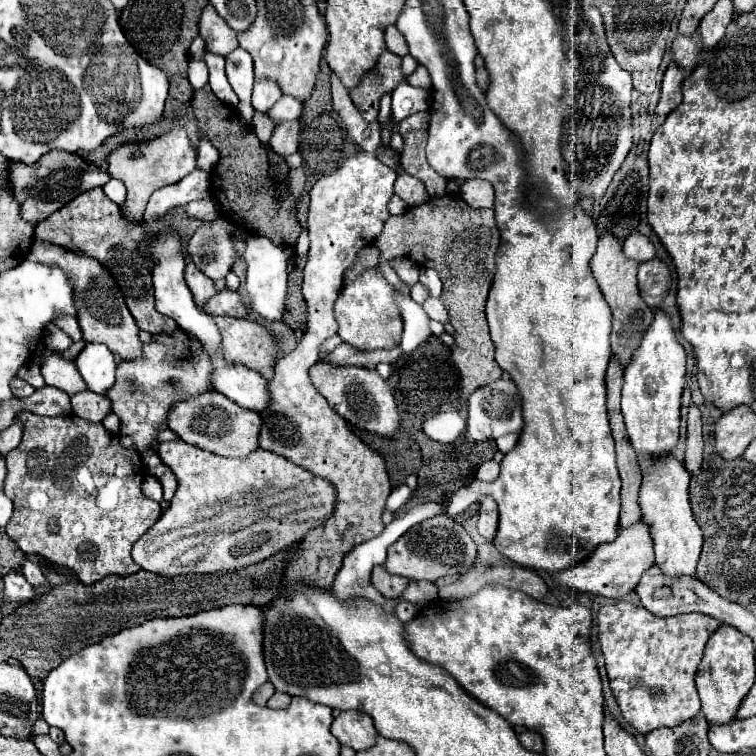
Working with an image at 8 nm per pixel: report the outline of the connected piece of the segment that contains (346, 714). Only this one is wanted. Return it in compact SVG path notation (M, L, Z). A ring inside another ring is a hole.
M342 711L332 721L332 735L342 743L352 747L354 751L370 749L376 741L376 729L372 719L362 711Z

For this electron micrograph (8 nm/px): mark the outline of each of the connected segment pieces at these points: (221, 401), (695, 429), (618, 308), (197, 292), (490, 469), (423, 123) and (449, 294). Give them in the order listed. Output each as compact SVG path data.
M204 391L184 401L176 401L168 413L168 429L174 431L182 441L226 457L246 457L258 449L260 425L262 419L256 411L236 405L226 395L216 391Z
M694 403L690 405L688 413L684 467L690 475L698 475L702 471L702 421L700 421L700 411Z
M610 229L602 231L598 235L598 245L596 245L596 253L590 261L590 267L594 271L594 277L600 285L600 291L606 299L606 303L612 309L612 353L618 357L620 365L628 365L630 357L634 353L634 349L638 347L638 341L642 339L642 333L646 331L646 325L650 325L650 317L652 317L652 309L642 301L638 287L636 287L636 269L638 269L638 261L628 259L622 251L622 243L612 235Z
M192 261L186 263L184 279L186 279L186 283L188 283L188 287L190 287L192 295L194 295L194 301L198 303L198 307L204 309L204 303L216 293L212 281L210 281L210 279L208 279L208 277L206 277Z
M486 461L486 463L480 465L480 469L478 469L476 475L478 475L480 481L492 483L492 481L496 481L498 475L500 475L500 464L496 463L496 461Z
M428 111L418 112L413 115L410 115L400 125L398 125L398 129L400 129L400 133L404 135L406 131L410 131L410 129L426 129L429 126L430 122L430 113Z
M444 195L426 201L420 207L408 207L402 215L390 215L384 223L382 233L374 239L380 249L380 259L408 257L420 267L432 267L438 271L444 291L444 301L450 323L456 329L456 351L452 359L462 375L462 407L460 413L466 417L466 397L490 383L500 379L502 369L494 359L494 343L490 339L488 321L484 315L488 291L494 277L494 255L500 243L500 233L494 223L492 209L472 209L460 195Z

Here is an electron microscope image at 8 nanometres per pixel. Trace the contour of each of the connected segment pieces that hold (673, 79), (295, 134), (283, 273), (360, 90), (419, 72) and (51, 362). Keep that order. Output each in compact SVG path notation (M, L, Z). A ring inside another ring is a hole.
M670 61L664 81L662 81L662 95L660 103L656 107L656 113L660 117L666 117L670 111L674 111L682 101L682 81L684 81L684 69L678 69L674 61Z
M282 121L276 123L272 133L272 151L278 155L290 155L298 151L298 139L300 139L300 123L298 121Z
M250 237L246 241L244 261L248 265L246 269L246 295L248 295L248 307L262 317L264 321L280 321L286 311L286 291L288 291L288 259L294 255L294 249L284 249L280 245L274 245L266 237Z
M388 49L382 51L374 69L366 71L360 83L350 89L354 105L360 109L362 117L370 123L378 117L378 103L386 93L392 93L404 81L402 59Z
M418 65L418 67L416 67L416 71L414 71L414 75L412 75L410 83L412 83L414 87L422 87L422 89L430 89L430 85L432 85L430 75L428 75L428 71L426 71L422 65Z
M58 353L46 355L46 359L42 361L40 367L42 367L42 377L44 377L46 385L58 387L58 389L66 391L68 395L76 395L86 389L86 383L82 379L82 375L78 373L76 363L60 357Z

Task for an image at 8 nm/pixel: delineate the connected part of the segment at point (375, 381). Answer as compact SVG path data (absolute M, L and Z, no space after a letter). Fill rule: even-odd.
M318 361L310 367L310 379L318 393L328 401L328 405L344 417L350 425L382 435L394 437L400 427L400 413L394 401L394 395L388 383L378 375L376 369L362 369L362 367L334 367L324 361Z

